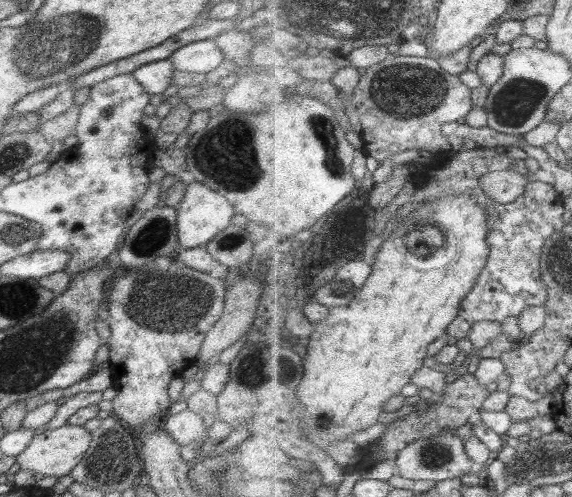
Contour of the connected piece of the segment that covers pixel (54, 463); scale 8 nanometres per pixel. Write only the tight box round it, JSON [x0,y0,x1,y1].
[16,425,91,477]

